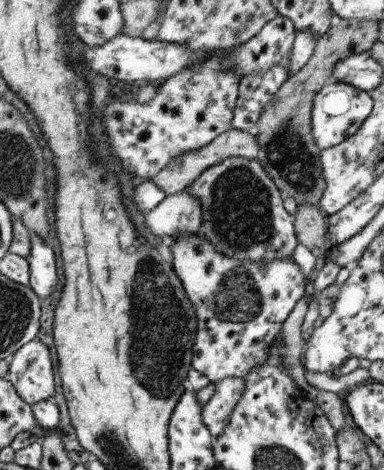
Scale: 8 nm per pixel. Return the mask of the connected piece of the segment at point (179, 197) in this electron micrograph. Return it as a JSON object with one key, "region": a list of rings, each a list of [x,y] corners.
{"region":[[[187,188],[166,196],[163,201],[145,214],[147,229],[157,237],[173,240],[181,233],[195,235],[202,227],[201,203]]]}

